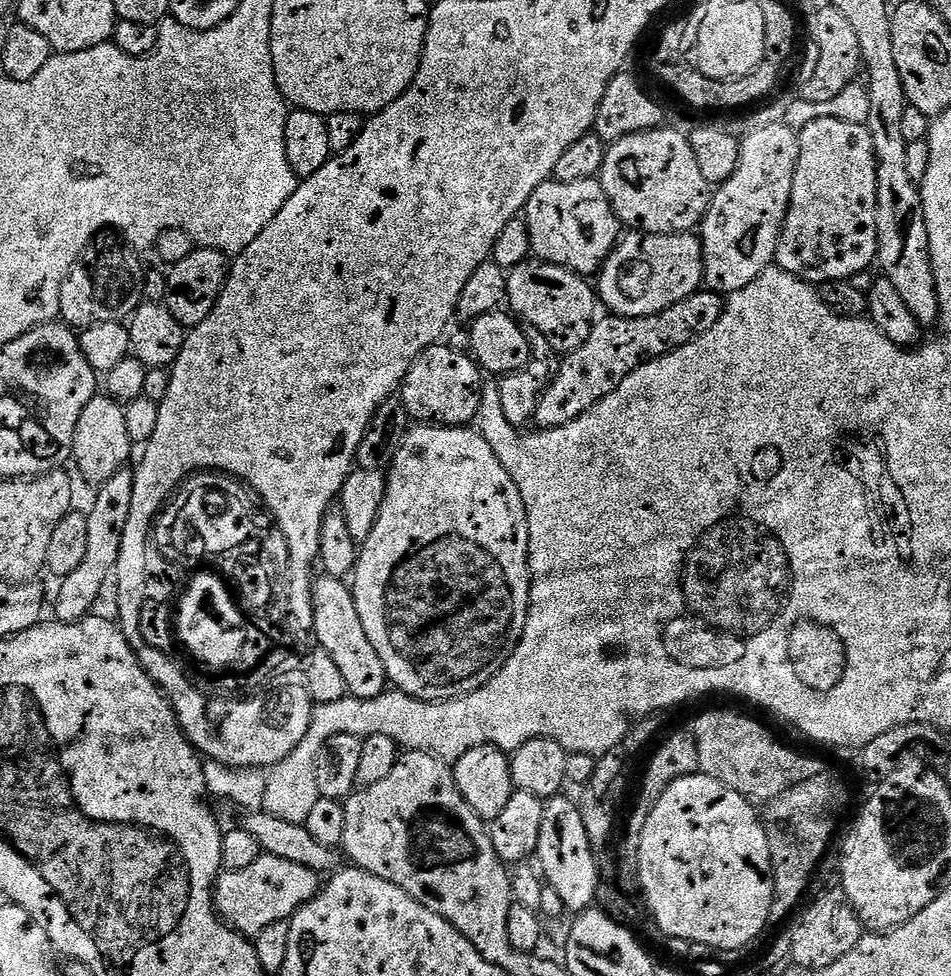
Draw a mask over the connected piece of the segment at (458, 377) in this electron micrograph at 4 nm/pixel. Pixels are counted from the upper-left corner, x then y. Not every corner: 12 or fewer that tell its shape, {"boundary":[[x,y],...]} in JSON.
{"boundary":[[437,342],[410,366],[398,396],[413,421],[468,426],[482,369]]}

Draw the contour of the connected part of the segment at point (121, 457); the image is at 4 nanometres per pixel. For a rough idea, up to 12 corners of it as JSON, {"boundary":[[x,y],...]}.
{"boundary":[[97,394],[74,430],[72,460],[95,486],[134,445],[124,408]]}

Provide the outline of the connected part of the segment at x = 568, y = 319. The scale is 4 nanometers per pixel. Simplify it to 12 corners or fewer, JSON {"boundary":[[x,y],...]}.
{"boundary":[[543,262],[508,272],[507,307],[560,354],[590,338],[597,289]]}

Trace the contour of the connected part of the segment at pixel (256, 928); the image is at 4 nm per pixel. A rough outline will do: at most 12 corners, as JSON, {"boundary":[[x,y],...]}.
{"boundary":[[263,853],[217,877],[226,924],[254,938],[315,895],[317,873]]}

